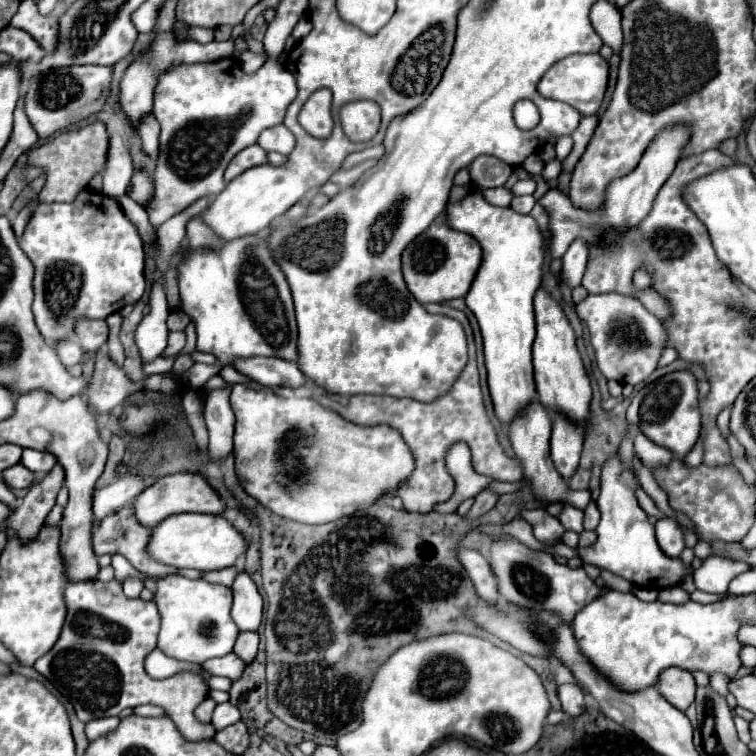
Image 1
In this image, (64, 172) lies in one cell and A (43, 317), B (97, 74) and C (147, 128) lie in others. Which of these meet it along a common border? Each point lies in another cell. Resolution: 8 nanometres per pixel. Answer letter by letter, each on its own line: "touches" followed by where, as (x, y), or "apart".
A: touches (61, 202)
B: touches (61, 131)
C: apart

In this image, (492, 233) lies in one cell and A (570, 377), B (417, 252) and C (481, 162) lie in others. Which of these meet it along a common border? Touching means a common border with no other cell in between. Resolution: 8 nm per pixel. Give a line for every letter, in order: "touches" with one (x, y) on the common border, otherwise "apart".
A: touches (533, 342)
B: touches (479, 247)
C: touches (477, 184)

